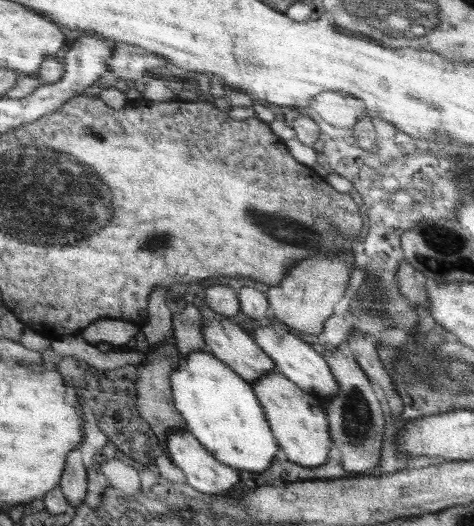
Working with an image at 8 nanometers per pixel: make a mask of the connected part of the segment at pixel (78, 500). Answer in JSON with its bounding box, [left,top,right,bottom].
[60,446,87,510]

